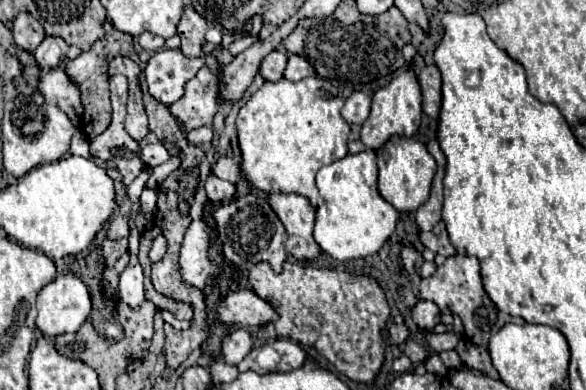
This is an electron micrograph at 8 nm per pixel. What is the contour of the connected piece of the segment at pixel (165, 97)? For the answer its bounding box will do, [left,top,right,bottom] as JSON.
[146,48,204,106]

